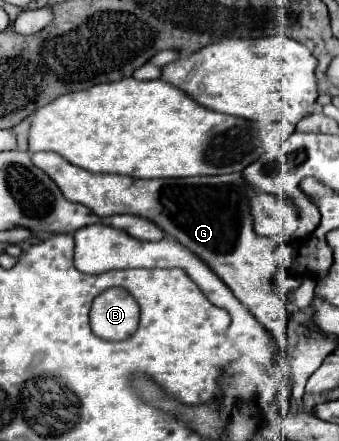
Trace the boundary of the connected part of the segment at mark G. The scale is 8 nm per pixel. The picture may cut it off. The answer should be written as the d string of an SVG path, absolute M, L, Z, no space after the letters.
M36 152L32 154L32 162L58 184L70 202L88 206L100 218L134 214L154 222L166 236L172 236L204 264L208 264L212 272L230 286L234 296L248 306L252 316L256 316L258 322L262 322L266 330L274 334L278 344L282 348L288 346L286 302L274 292L272 286L272 274L280 270L276 246L270 238L254 232L254 218L250 214L250 198L254 188L246 182L242 172L178 180L134 180L116 174L90 174L52 152Z

